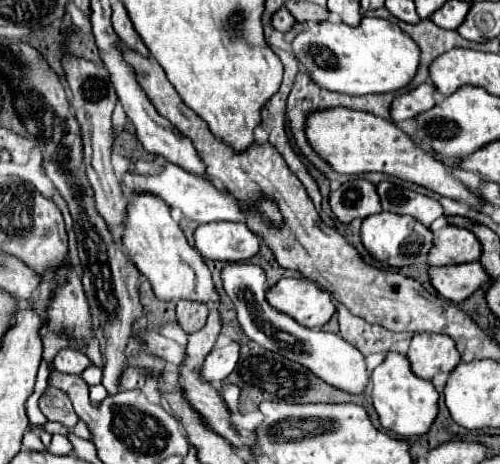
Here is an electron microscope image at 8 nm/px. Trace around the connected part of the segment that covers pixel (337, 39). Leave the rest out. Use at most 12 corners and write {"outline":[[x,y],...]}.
{"outline":[[320,22],[292,52],[316,86],[400,90],[418,46],[396,24]]}

